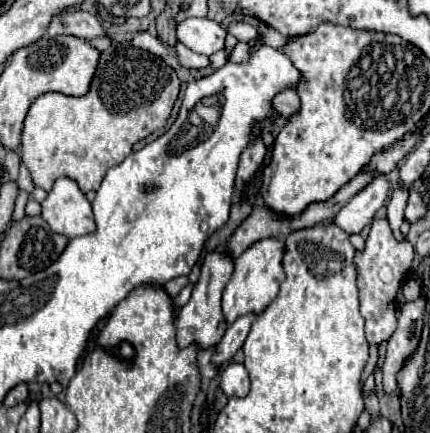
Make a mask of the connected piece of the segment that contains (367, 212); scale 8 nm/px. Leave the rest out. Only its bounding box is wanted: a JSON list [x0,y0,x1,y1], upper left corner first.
[335,175,389,233]

